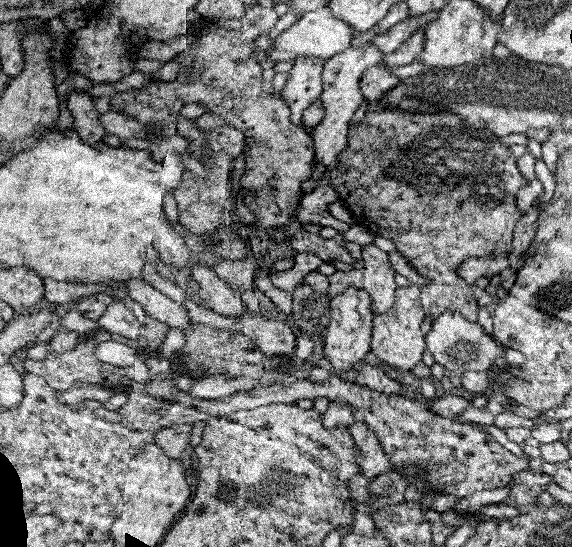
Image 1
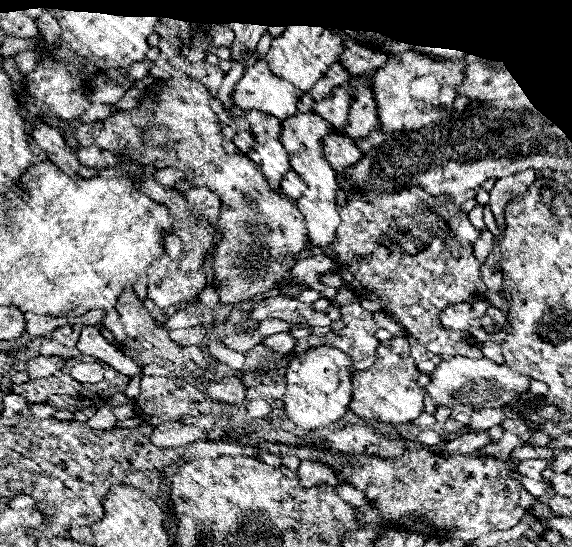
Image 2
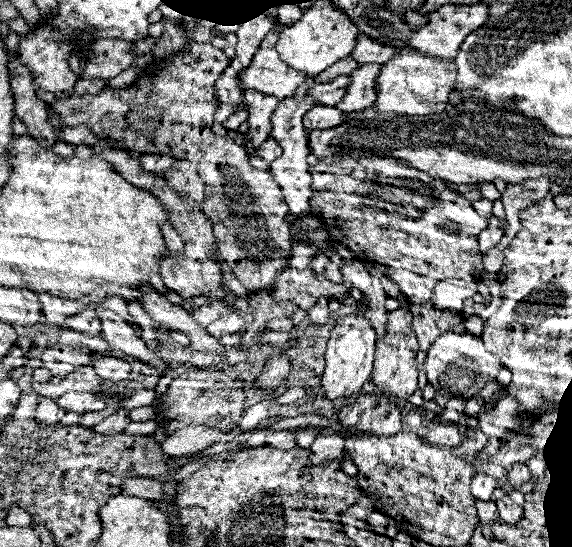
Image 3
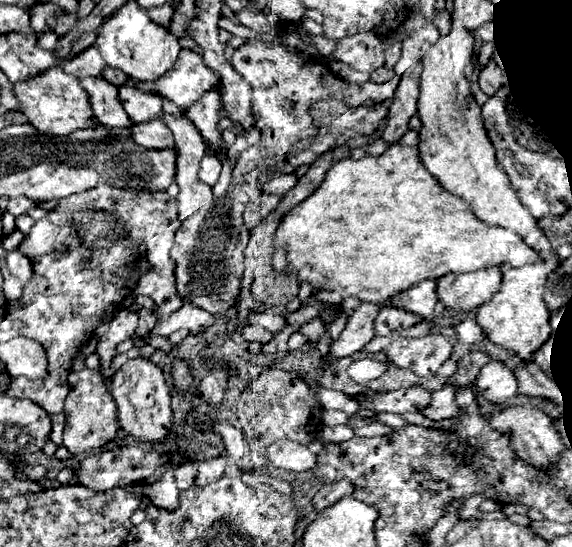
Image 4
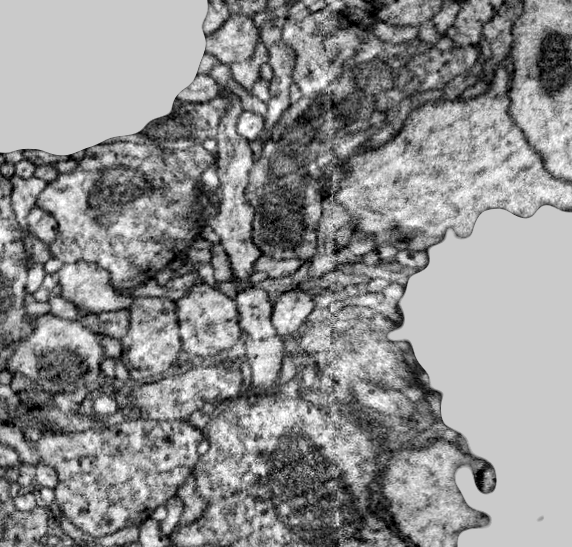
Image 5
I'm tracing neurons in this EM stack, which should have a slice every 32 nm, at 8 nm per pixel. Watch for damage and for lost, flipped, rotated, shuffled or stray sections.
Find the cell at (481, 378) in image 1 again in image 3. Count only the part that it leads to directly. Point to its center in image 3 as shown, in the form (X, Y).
(456, 409)

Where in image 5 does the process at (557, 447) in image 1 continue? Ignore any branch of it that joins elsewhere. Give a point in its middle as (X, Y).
(26, 503)

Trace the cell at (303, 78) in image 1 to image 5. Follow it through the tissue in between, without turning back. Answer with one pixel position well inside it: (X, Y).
(246, 73)

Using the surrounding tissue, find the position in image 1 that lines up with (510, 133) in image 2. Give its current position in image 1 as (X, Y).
(551, 87)

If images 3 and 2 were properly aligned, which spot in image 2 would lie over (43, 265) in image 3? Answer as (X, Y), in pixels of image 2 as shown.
(41, 282)

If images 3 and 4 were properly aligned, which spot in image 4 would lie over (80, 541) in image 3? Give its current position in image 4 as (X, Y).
(401, 540)

